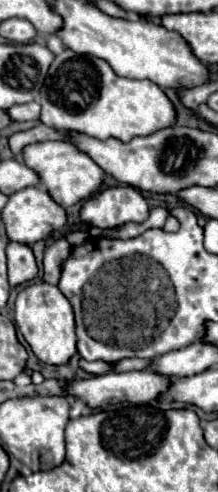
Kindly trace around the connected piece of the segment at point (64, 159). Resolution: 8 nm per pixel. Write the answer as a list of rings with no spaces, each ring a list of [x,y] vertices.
[[[40,142],[26,146],[22,162],[40,174],[42,186],[46,186],[52,198],[64,208],[88,200],[88,196],[96,194],[102,188],[102,182],[106,178],[106,172],[86,152],[80,152],[80,148],[76,148],[76,144],[72,142]]]

